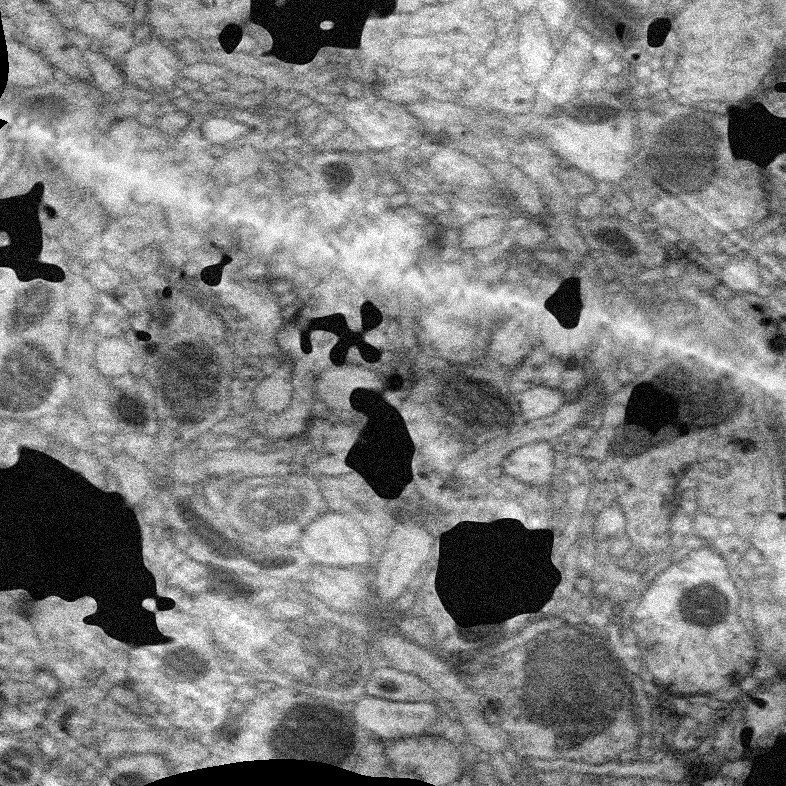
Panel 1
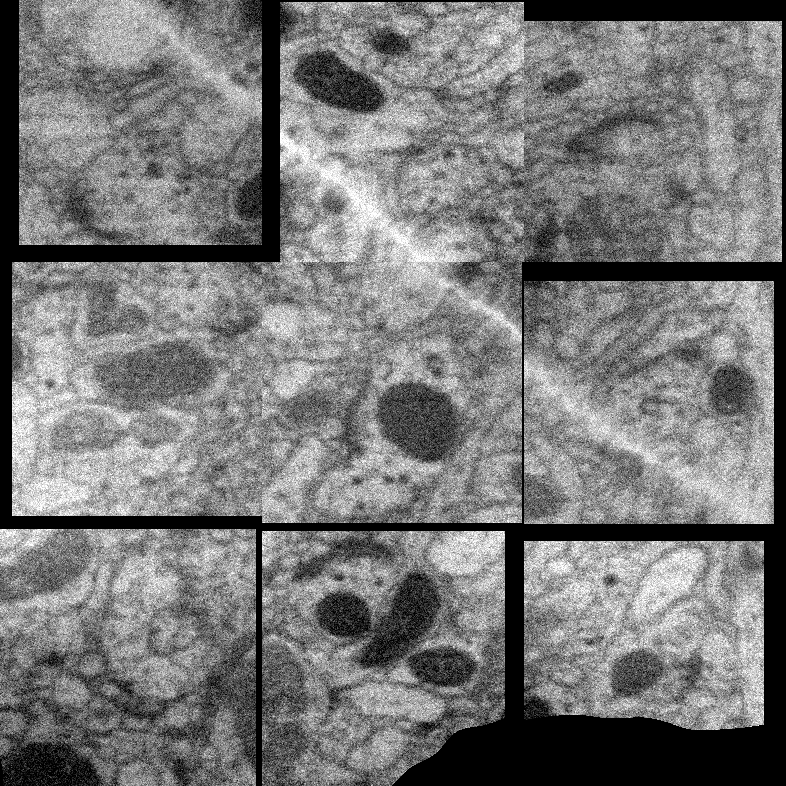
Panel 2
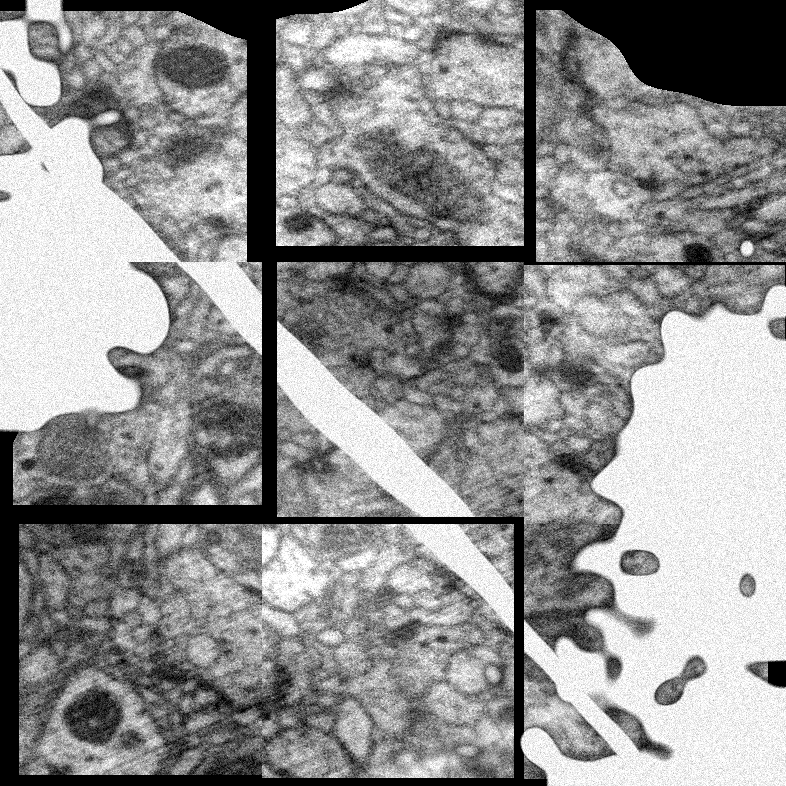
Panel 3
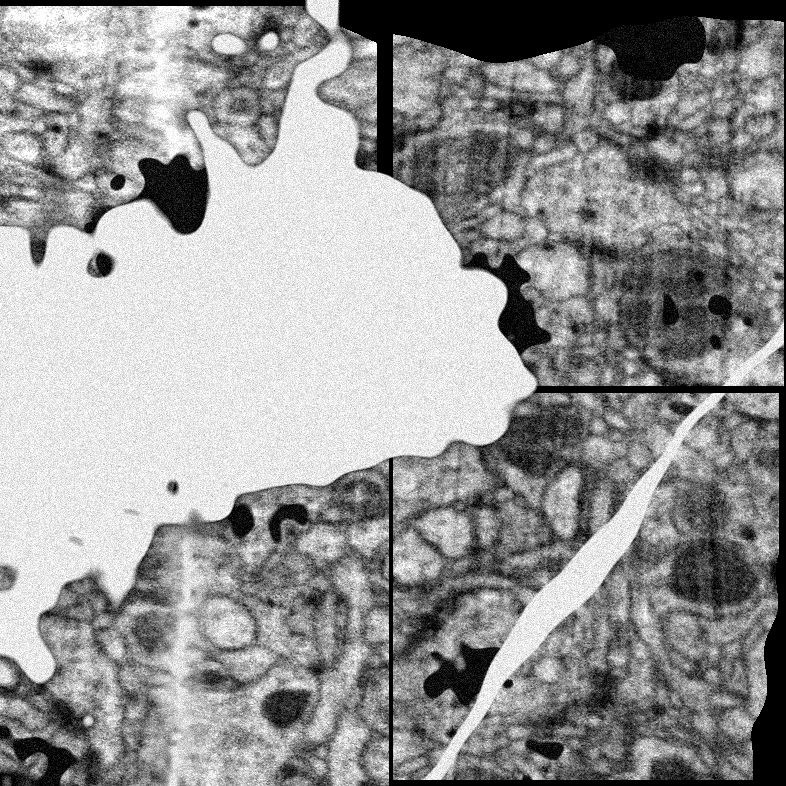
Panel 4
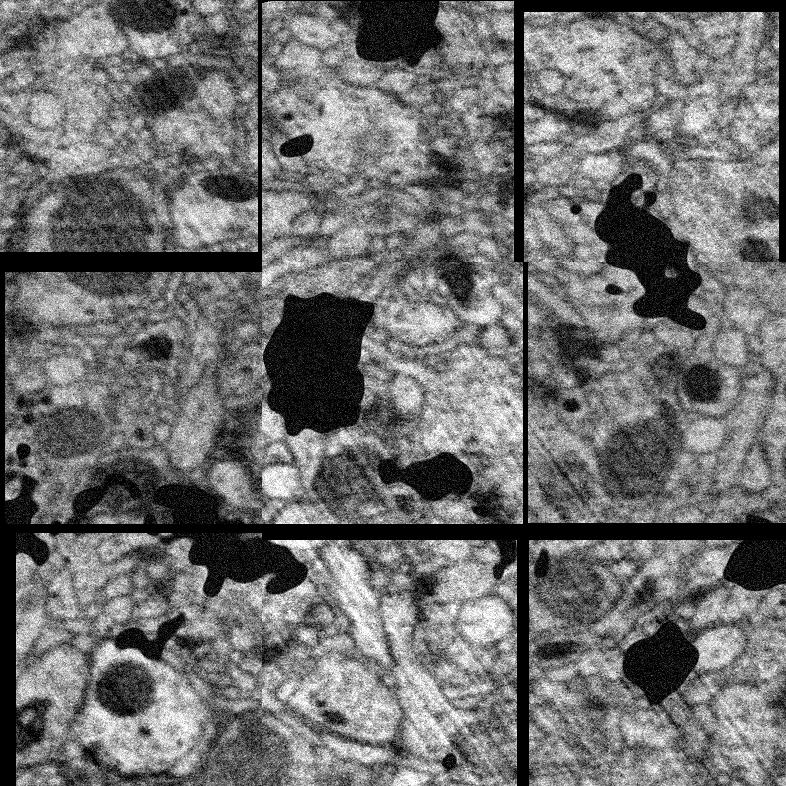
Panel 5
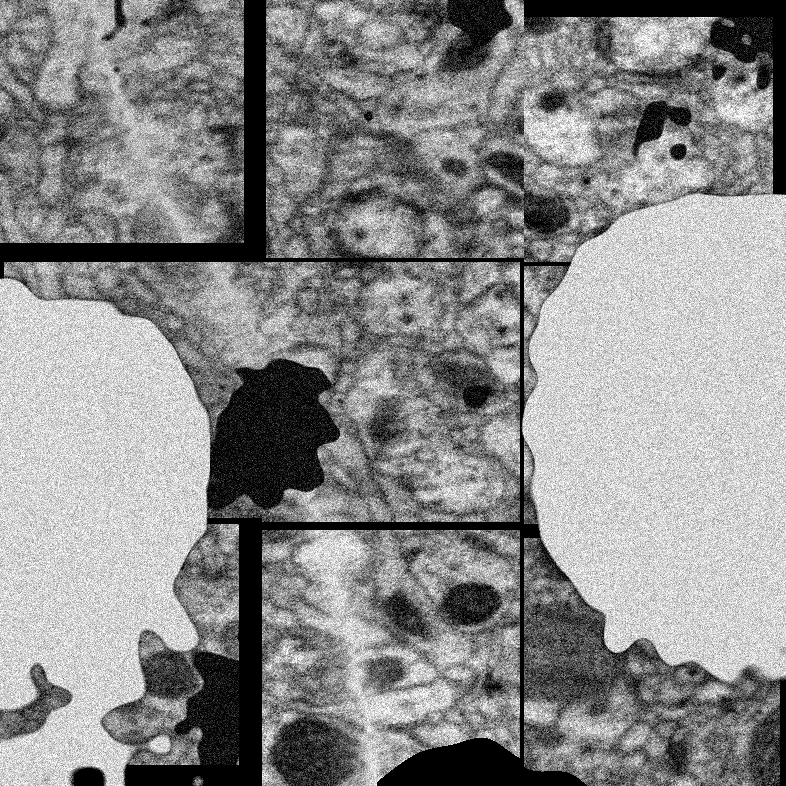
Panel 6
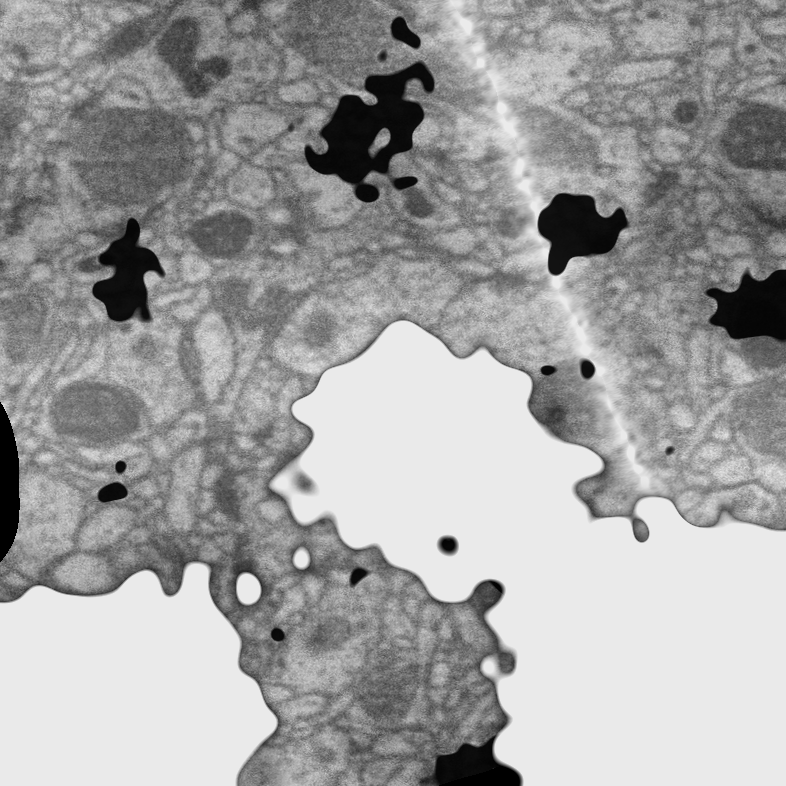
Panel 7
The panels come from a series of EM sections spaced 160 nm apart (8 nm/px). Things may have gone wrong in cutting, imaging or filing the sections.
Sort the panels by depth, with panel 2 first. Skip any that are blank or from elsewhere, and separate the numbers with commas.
2, 6, 1, 5, 3, 4, 7

